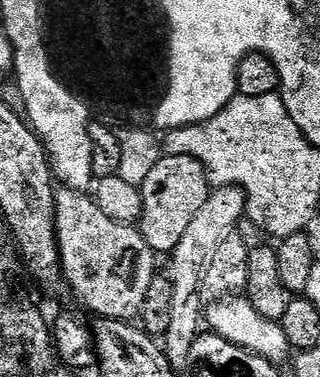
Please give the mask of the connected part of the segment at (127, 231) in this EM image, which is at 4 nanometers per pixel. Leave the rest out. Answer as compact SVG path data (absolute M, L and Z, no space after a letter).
M65 188L56 194L56 227L65 281L82 297L83 304L95 310L98 318L135 321L144 308L149 284L158 272L158 256L139 227L104 216L93 197Z

